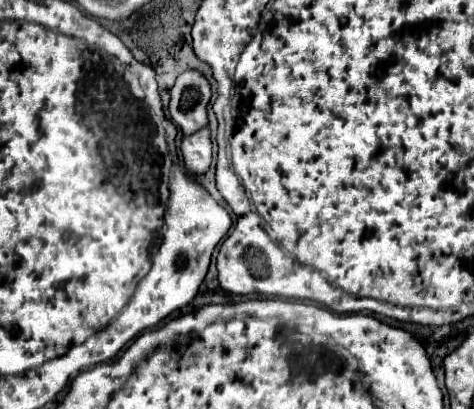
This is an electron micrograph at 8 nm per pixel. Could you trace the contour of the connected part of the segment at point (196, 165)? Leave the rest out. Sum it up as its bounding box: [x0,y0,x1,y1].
[182,131,212,175]

